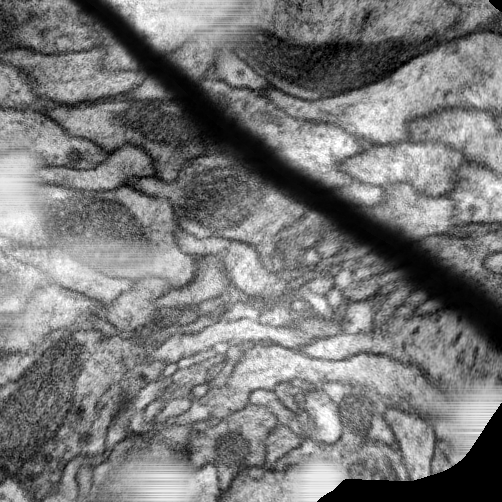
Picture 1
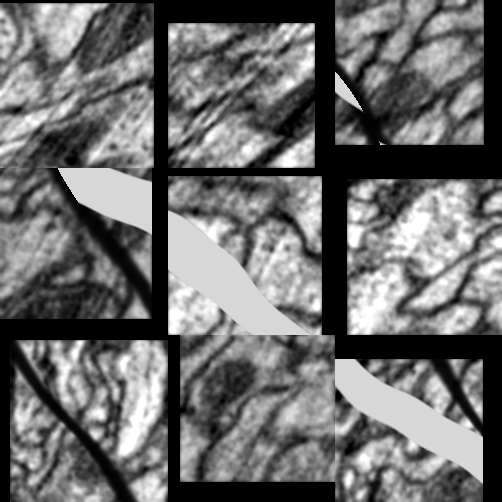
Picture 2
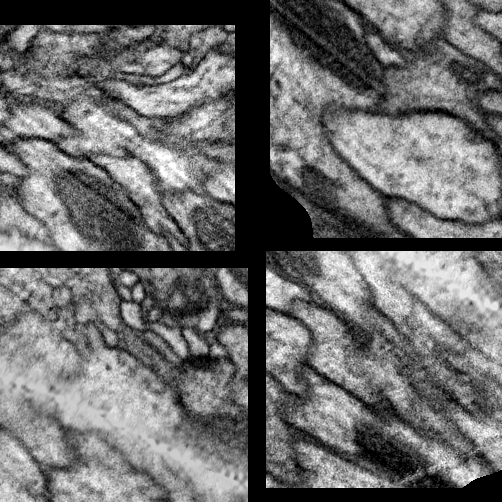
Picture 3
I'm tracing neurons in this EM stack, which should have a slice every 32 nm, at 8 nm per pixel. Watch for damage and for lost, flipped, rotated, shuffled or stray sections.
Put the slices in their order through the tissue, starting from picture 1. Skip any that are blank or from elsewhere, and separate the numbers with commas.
1, 3, 2

